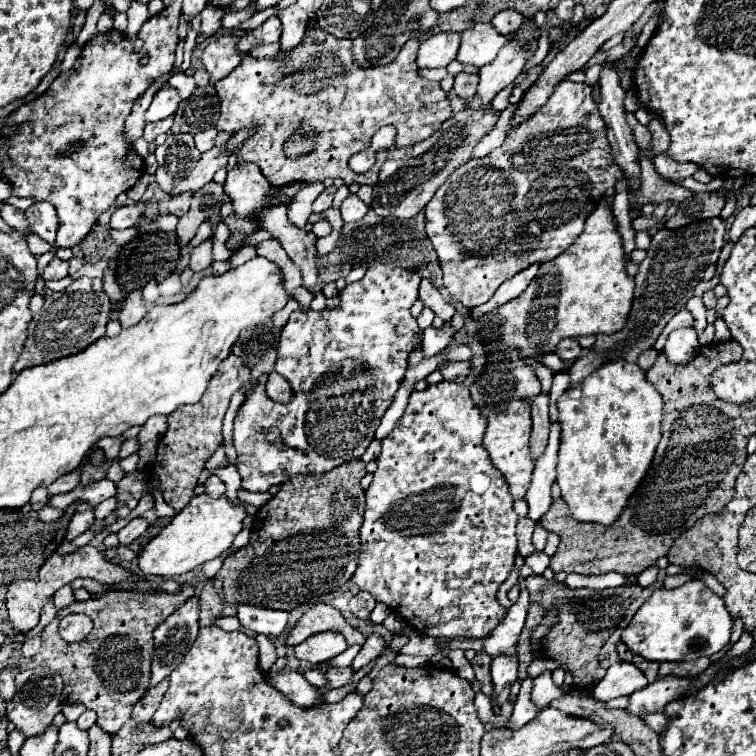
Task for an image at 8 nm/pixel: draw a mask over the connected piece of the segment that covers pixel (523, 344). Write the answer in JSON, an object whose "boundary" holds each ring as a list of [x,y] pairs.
{"boundary":[[[599,202],[599,206],[593,210],[593,214],[587,218],[585,230],[581,232],[581,236],[577,236],[575,242],[573,242],[563,254],[559,254],[555,260],[545,262],[545,264],[541,266],[541,274],[535,276],[535,278],[531,280],[529,288],[527,288],[519,298],[515,298],[515,300],[511,300],[511,302],[507,302],[507,304],[503,304],[503,306],[499,306],[499,308],[495,308],[493,312],[485,314],[485,318],[481,320],[481,326],[479,326],[479,332],[477,332],[477,334],[483,338],[485,346],[489,348],[489,364],[487,364],[487,372],[485,372],[483,376],[479,376],[477,382],[471,386],[471,398],[473,398],[473,402],[481,408],[483,416],[489,420],[489,426],[487,426],[487,434],[485,434],[483,446],[485,446],[485,450],[489,452],[493,466],[495,466],[495,468],[503,474],[503,478],[507,480],[509,492],[511,492],[511,496],[513,496],[515,500],[519,500],[519,498],[525,496],[527,486],[531,484],[533,468],[535,468],[533,458],[531,458],[531,452],[529,452],[529,436],[531,436],[531,406],[529,406],[529,400],[535,398],[535,396],[541,392],[541,382],[539,382],[539,378],[537,378],[537,376],[533,374],[533,370],[519,358],[519,354],[523,352],[523,354],[529,354],[531,358],[535,358],[533,354],[537,354],[537,352],[543,352],[543,354],[555,352],[555,346],[557,346],[559,340],[563,340],[563,338],[581,338],[581,336],[589,336],[589,334],[597,336],[597,334],[615,334],[615,332],[619,332],[619,330],[625,326],[625,322],[627,322],[627,314],[629,314],[629,310],[631,310],[631,298],[633,298],[633,290],[635,290],[635,282],[633,282],[633,278],[627,274],[625,264],[627,264],[627,254],[625,254],[625,250],[623,250],[623,240],[621,240],[621,234],[619,234],[619,230],[617,230],[617,222],[615,222],[615,216],[613,216],[613,208],[611,208],[609,202]]]}

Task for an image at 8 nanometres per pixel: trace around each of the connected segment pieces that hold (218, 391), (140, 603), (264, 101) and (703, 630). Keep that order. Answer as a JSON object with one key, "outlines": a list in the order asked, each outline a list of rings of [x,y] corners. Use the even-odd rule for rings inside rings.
{"outlines":[[[[229,354],[219,366],[217,374],[209,382],[209,390],[203,394],[201,402],[193,406],[179,406],[173,414],[169,414],[167,434],[159,440],[157,458],[151,466],[151,476],[163,484],[163,498],[175,510],[183,510],[187,502],[193,498],[193,488],[197,486],[197,478],[205,466],[205,462],[215,454],[221,446],[221,426],[231,396],[249,380],[251,370],[239,360],[235,354]]],[[[183,582],[179,594],[169,594],[169,592],[153,592],[153,594],[143,594],[143,592],[107,592],[105,596],[91,598],[87,602],[73,602],[69,608],[59,610],[59,614],[57,614],[57,618],[53,622],[59,622],[59,618],[63,618],[65,614],[73,614],[73,612],[75,614],[87,614],[93,620],[93,630],[87,636],[87,640],[69,644],[69,642],[65,642],[59,636],[57,626],[53,626],[53,622],[51,622],[41,632],[43,644],[41,644],[39,652],[31,658],[29,664],[23,658],[17,668],[19,670],[27,670],[27,668],[33,668],[33,666],[47,666],[47,668],[59,670],[59,674],[63,676],[63,682],[65,682],[63,702],[65,704],[71,704],[71,702],[85,704],[89,710],[97,712],[99,728],[103,728],[109,734],[115,734],[115,730],[119,730],[119,726],[123,726],[131,718],[133,706],[137,704],[137,700],[141,700],[145,696],[145,692],[149,688],[151,654],[153,654],[153,630],[155,630],[155,626],[159,622],[163,622],[179,606],[183,606],[193,594],[195,594],[195,586],[191,582]]],[[[313,30],[307,32],[305,42],[301,42],[301,46],[297,46],[289,56],[275,56],[275,58],[267,58],[267,60],[255,60],[253,56],[243,56],[243,62],[231,72],[227,74],[227,78],[221,78],[215,84],[217,96],[221,100],[221,116],[217,122],[219,130],[225,132],[237,132],[243,126],[249,124],[259,124],[259,130],[255,136],[251,136],[243,148],[237,154],[237,162],[253,162],[261,168],[263,176],[271,182],[271,186],[283,188],[295,182],[323,182],[325,178],[341,178],[343,184],[351,186],[351,184],[369,184],[373,186],[377,182],[377,174],[379,168],[385,162],[385,152],[377,152],[377,162],[375,166],[365,172],[365,174],[355,174],[349,168],[349,158],[359,152],[365,150],[371,144],[373,134],[381,128],[381,126],[395,126],[397,136],[395,136],[395,146],[413,146],[425,138],[433,136],[439,126],[447,120],[453,118],[453,110],[449,106],[447,94],[445,90],[439,86],[439,82],[429,82],[425,78],[419,76],[419,68],[415,64],[417,58],[417,50],[419,50],[419,40],[409,40],[405,42],[405,46],[401,48],[401,52],[397,54],[397,58],[393,62],[389,62],[387,66],[381,68],[357,68],[353,64],[353,56],[351,56],[351,40],[339,40],[327,32]],[[301,128],[307,128],[307,132],[311,134],[319,134],[311,154],[305,156],[305,160],[289,160],[283,144],[289,140],[289,136]]],[[[691,580],[675,590],[659,588],[637,610],[631,624],[623,630],[621,640],[627,648],[647,660],[655,662],[683,662],[721,652],[731,638],[733,618],[723,600],[709,590],[701,580]]]]}

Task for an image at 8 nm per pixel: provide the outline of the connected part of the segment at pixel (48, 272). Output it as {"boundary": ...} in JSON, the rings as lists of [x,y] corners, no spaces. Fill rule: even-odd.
{"boundary":[[[57,256],[47,264],[47,268],[43,270],[41,278],[43,280],[61,280],[67,276],[67,270],[69,270],[69,264],[65,260],[59,260]]]}

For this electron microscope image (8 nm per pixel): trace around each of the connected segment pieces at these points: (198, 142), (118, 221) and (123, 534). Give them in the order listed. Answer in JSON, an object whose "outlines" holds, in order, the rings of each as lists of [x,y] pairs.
{"outlines":[[[[209,128],[209,130],[203,130],[203,132],[195,134],[195,146],[201,152],[207,152],[207,150],[211,150],[215,146],[215,136],[217,136],[215,128]]],[[[129,204],[129,206],[119,206],[113,216],[111,216],[111,228],[113,230],[127,230],[139,224],[141,218],[141,210],[137,204]]],[[[135,518],[131,520],[123,530],[117,532],[119,536],[119,544],[131,544],[137,536],[141,536],[145,530],[149,528],[149,522],[145,518]]]]}

